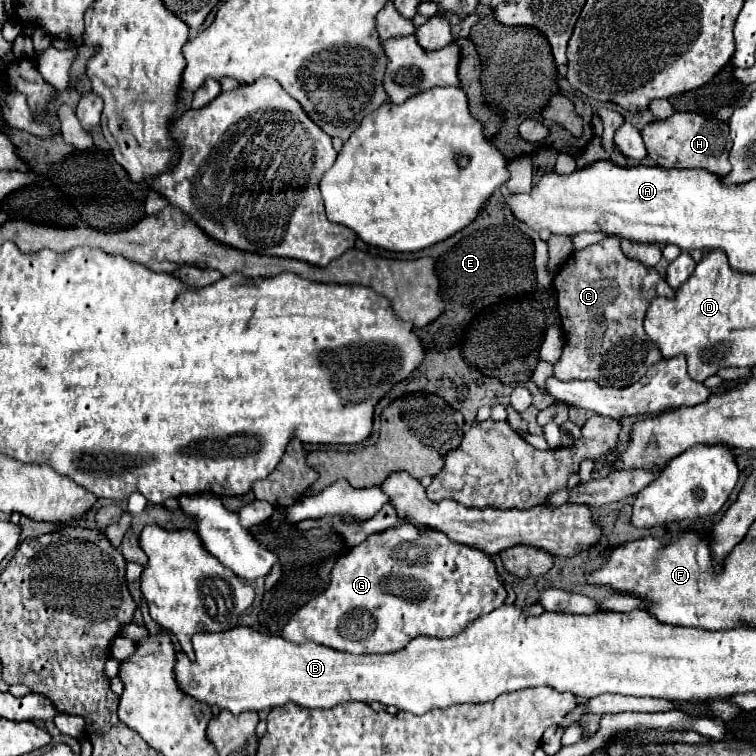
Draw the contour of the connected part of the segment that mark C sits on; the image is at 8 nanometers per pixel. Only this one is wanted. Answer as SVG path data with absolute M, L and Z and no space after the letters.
M605 238L599 244L573 252L561 270L553 278L557 292L561 328L565 334L565 346L561 358L553 364L553 372L559 380L595 380L601 386L625 388L645 376L647 368L657 364L663 356L643 330L643 316L649 300L657 296L673 296L673 288L665 284L665 278L655 268L645 268L637 260L629 260L619 246L617 238Z

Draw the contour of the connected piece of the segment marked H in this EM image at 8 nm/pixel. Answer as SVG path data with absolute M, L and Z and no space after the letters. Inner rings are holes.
M675 112L665 120L649 122L643 132L643 142L649 152L649 158L657 166L665 168L703 168L715 172L717 176L729 174L729 126L727 122L711 120L699 114Z

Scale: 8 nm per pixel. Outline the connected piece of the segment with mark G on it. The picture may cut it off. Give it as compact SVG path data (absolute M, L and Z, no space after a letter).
M399 522L379 534L371 534L365 542L343 554L331 570L327 588L291 616L281 636L291 644L315 642L349 654L385 654L405 648L415 636L459 636L479 616L501 608L505 598L507 590L489 554L479 548L453 544L443 532L419 530L409 522Z

